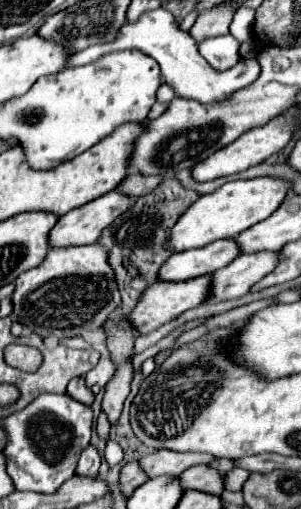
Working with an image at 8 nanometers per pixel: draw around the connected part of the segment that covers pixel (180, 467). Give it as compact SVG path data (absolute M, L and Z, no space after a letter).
M157 450L153 454L143 456L141 468L151 476L161 476L161 474L173 474L179 476L187 468L197 466L197 464L209 464L215 458L211 454L197 454L197 452L173 452L173 450Z

